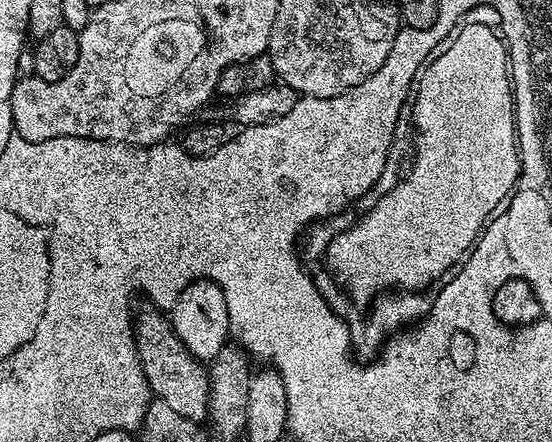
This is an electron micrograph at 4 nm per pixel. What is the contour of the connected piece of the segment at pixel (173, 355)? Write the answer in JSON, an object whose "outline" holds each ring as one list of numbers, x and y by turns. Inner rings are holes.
{"outline":[[137,305,134,310,134,333,138,360,142,364,149,391,156,400,167,403,186,420,203,423,208,416,208,371,205,363,184,347,172,327,171,317,161,307,143,305]]}

